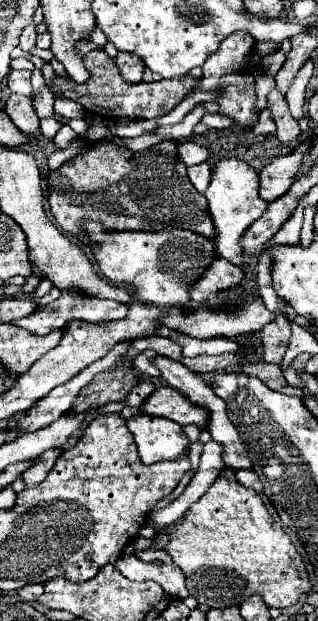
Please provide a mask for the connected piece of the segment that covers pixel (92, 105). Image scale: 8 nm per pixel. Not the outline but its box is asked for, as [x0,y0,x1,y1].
[48,49,200,119]

